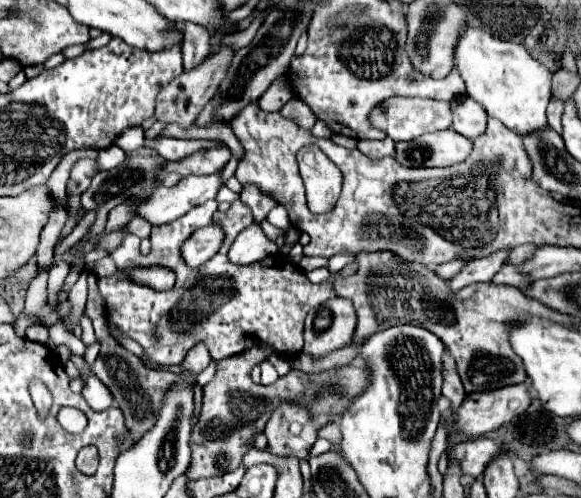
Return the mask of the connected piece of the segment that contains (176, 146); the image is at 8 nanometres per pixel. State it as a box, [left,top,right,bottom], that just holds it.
[143,137,221,161]

